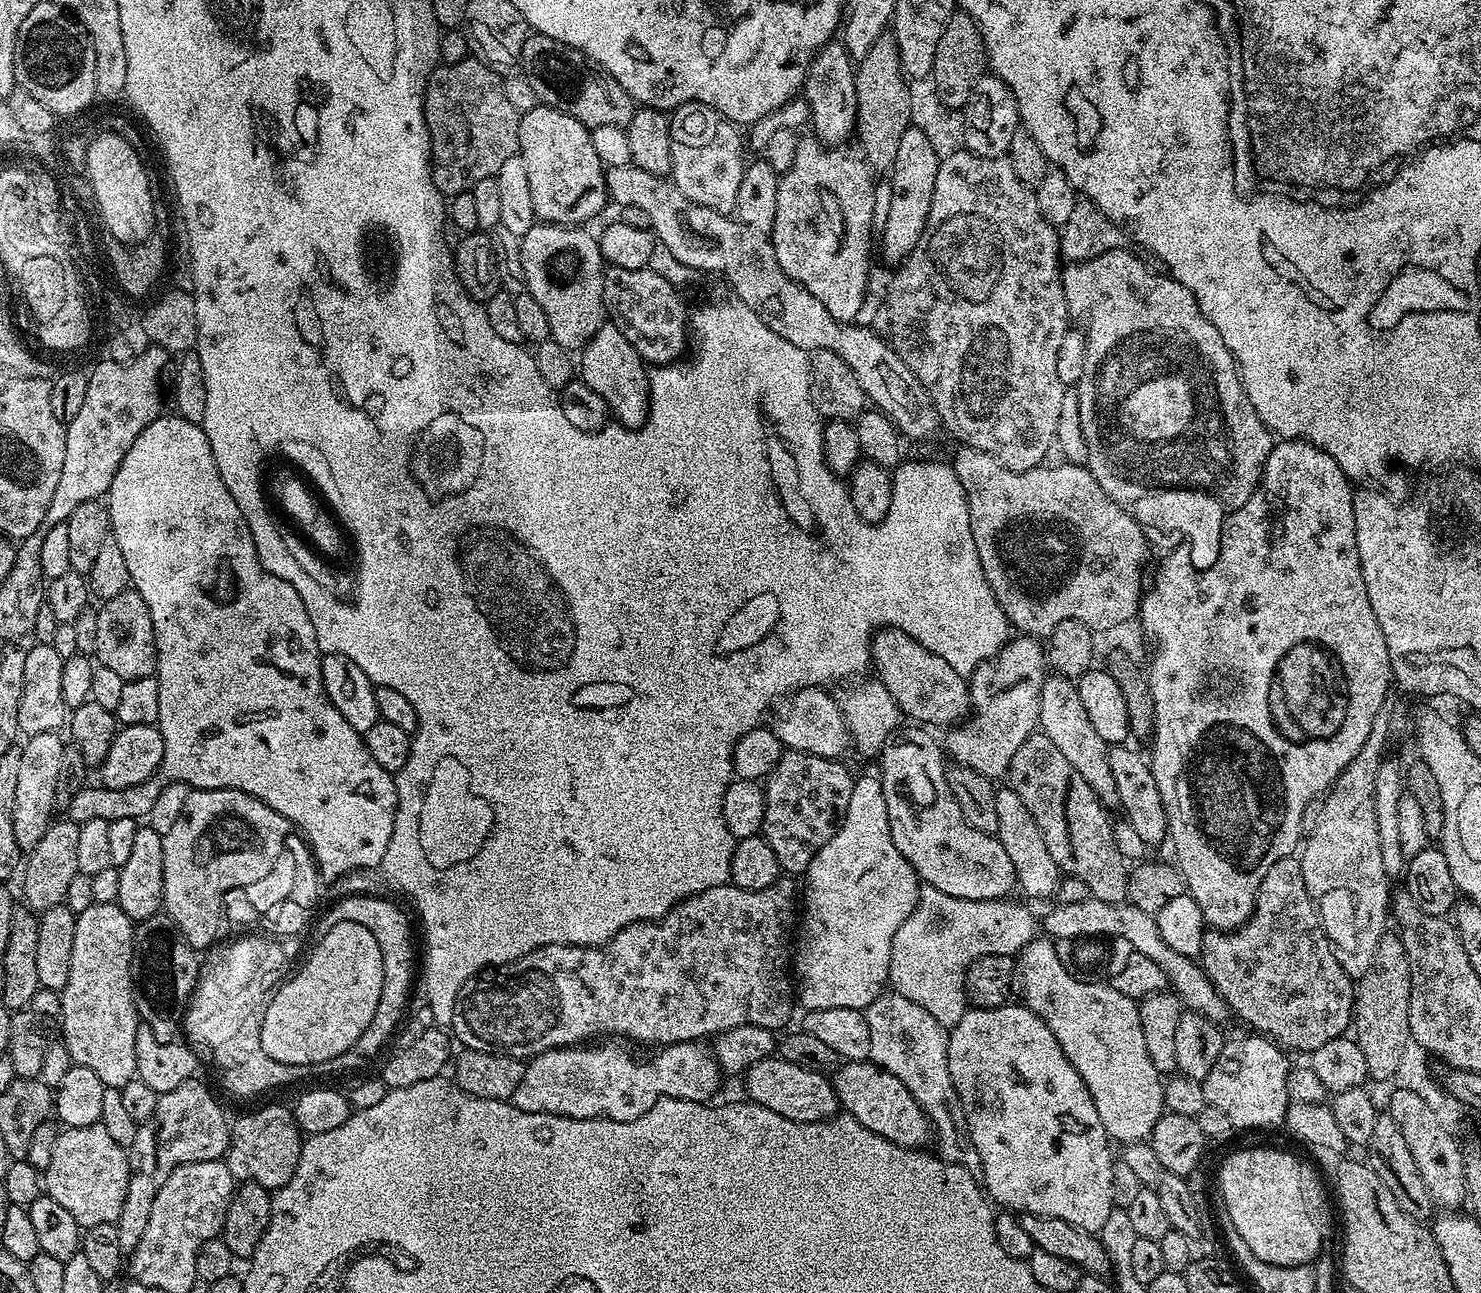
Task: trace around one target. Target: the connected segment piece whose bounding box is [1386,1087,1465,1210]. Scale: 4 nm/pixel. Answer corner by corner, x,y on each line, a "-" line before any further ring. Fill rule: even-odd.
1393,1087
1391,1091
1392,1097
1386,1104
1386,1110
1394,1118
1394,1122
1398,1122
1398,1130
1402,1130
1402,1139
1406,1141
1410,1155
1414,1157
1418,1174
1422,1174
1426,1194
1430,1194
1437,1209
1459,1209
1465,1203
1461,1141
1455,1135
1446,1133
1425,1098
1418,1097
1411,1090
1398,1087

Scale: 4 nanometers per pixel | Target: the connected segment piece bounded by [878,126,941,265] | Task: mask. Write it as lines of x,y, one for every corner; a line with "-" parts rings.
909,126
906,134
902,134
902,142
898,142
898,158
890,173
892,197
890,198
890,218
886,218
886,226
882,229
878,248
890,263
899,265
914,250
918,238
928,225
930,202
934,194
934,178
938,178
938,166
941,158
934,152
930,141
922,130

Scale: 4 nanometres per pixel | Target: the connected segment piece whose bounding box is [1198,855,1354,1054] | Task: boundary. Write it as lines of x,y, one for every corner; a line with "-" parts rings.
1295,855
1283,856
1266,870
1266,878
1262,878
1260,888
1256,892
1256,905
1252,911
1252,918
1247,920
1235,932
1221,932
1219,930
1205,931
1202,950
1198,957
1198,963
1204,972
1210,978
1221,998
1226,1002
1229,1013
1233,1017
1237,1016
1244,1024
1249,1024
1253,1033
1266,1036
1270,1040
1275,1040
1277,1044
1285,1049
1293,1048
1296,1052
1310,1054
1318,1050
1325,1042
1330,1042
1330,1038
1338,1038
1349,1031
1350,1025
1354,1020
1354,980
1344,973
1345,965
1342,963
1339,955
1334,951
1332,943
1328,941
1328,935
1324,933
1324,928
1320,924
1320,914
1318,911
1317,901
1306,890
1306,878
1302,878
1302,866

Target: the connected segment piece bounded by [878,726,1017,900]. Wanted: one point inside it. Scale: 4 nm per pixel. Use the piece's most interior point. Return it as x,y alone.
946,852

